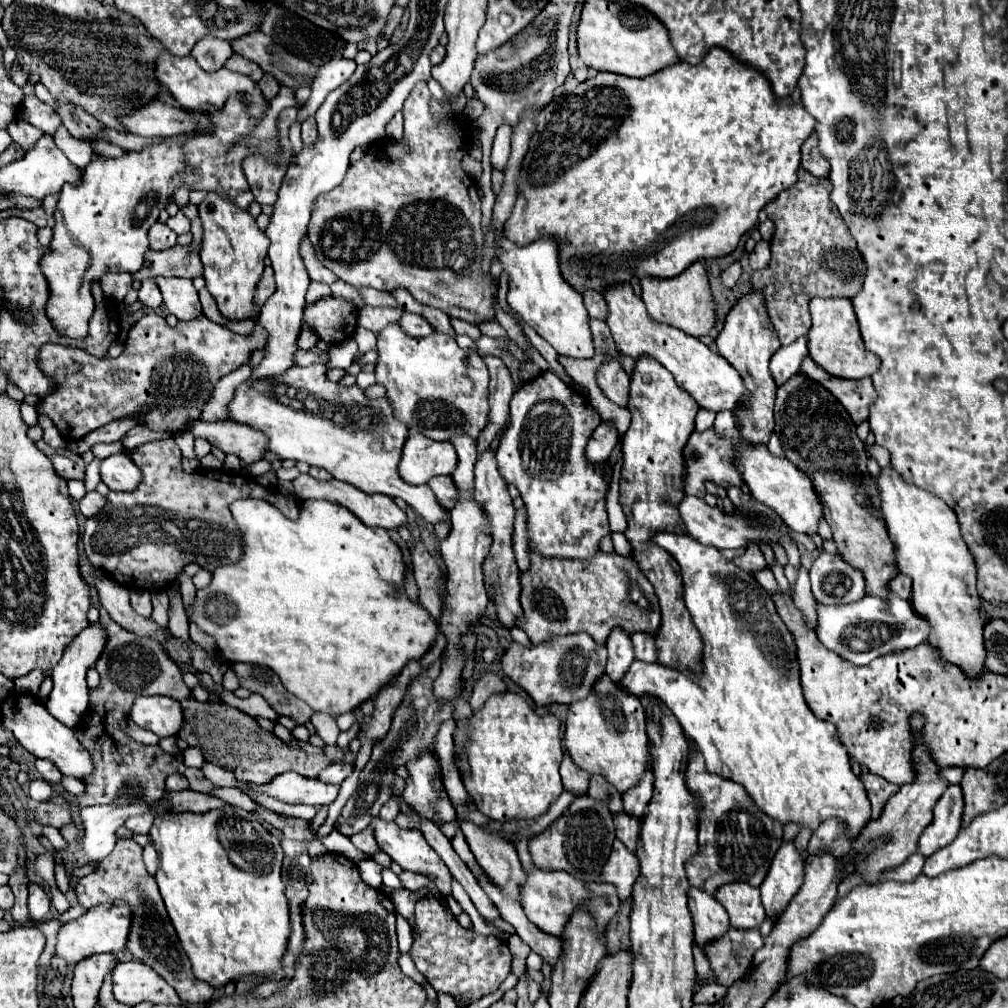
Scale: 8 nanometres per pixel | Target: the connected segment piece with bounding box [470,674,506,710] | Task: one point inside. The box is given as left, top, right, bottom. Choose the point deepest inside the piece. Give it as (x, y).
(489, 684)

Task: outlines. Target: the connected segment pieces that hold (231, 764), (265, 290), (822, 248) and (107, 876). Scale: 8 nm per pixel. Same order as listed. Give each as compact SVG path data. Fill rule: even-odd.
M194 698L182 700L180 704L184 710L184 726L178 732L178 738L186 740L188 746L198 746L208 762L228 768L242 782L266 784L286 770L294 770L302 776L316 778L320 770L332 764L332 760L326 754L306 754L306 752L288 748L280 738L274 736L274 732L262 730L254 718L250 718L248 714L228 704L222 704L222 702L202 704Z
M266 266L264 268L264 276L262 276L260 284L258 284L258 292L256 292L258 308L264 306L264 302L274 294L274 290L276 290L276 286L274 286L274 272L272 272L270 266Z
M800 168L798 182L790 190L784 190L782 194L778 194L778 198L774 198L764 208L766 216L770 220L774 220L774 226L776 226L774 236L770 240L772 260L770 260L768 268L756 270L750 276L750 284L752 284L752 290L764 294L766 312L772 320L772 326L774 326L776 336L782 346L792 344L796 338L808 334L808 330L810 330L808 302L814 296L854 298L854 294L858 294L858 290L862 290L862 278L866 274L866 264L864 264L862 254L856 250L854 236L850 234L850 230L846 230L846 224L838 216L838 208L830 202L830 192L832 192L832 184L828 178L814 178L812 174L806 174L806 170Z
M132 838L116 840L112 854L106 860L102 860L100 868L96 872L80 878L76 896L84 908L92 908L102 902L114 902L118 898L128 902L134 912L130 938L128 938L128 950L134 954L134 958L148 964L150 968L154 968L178 992L182 1002L186 1002L186 1004L210 1002L214 988L210 984L194 978L194 974L190 970L190 960L188 960L186 952L182 950L180 940L174 932L174 926L168 918L168 912L164 908L156 880L146 872L140 844L136 844Z

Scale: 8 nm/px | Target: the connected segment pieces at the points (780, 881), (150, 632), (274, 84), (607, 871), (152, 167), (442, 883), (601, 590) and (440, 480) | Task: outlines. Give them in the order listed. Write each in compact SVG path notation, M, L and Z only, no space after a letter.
M784 842L772 860L766 880L760 884L766 916L778 920L792 896L800 890L804 878L804 860L792 842Z
M94 570L94 582L100 594L100 604L106 608L110 618L118 622L124 630L132 630L138 636L148 636L154 638L162 646L162 650L168 654L166 644L172 638L168 628L158 628L158 624L152 618L142 618L140 614L134 614L130 600L128 600L128 590L124 586L118 586L118 582L112 580L100 580L100 572Z
M265 74L262 80L258 82L258 85L267 100L271 100L273 94L278 94L280 90L280 84L273 76L270 76L270 74Z
M614 840L612 854L602 870L602 882L614 884L618 890L620 902L626 902L632 896L632 886L638 878L638 858L626 850L626 846L620 840Z
M228 100L222 110L210 110L204 112L214 124L214 134L192 134L192 136L174 136L166 138L162 144L154 144L150 148L144 148L142 152L128 152L120 158L106 158L106 156L94 156L94 160L84 168L82 180L78 186L66 184L60 192L60 200L54 212L54 228L52 228L52 242L50 252L42 256L42 274L46 274L46 282L50 286L50 302L46 304L50 322L62 330L68 338L86 338L88 334L88 320L94 312L94 298L90 292L90 286L100 280L106 272L136 272L142 268L144 254L150 248L148 246L148 230L152 224L158 222L158 212L166 208L168 198L180 188L188 186L190 190L214 190L222 198L234 202L236 206L248 210L252 202L252 192L248 188L242 160L248 154L268 154L276 156L280 150L278 138L274 140L256 140L246 138L260 120L252 120L246 114L246 108L240 100Z
M372 818L372 824L374 824L376 842L378 842L380 850L386 852L398 866L402 866L404 870L418 872L418 874L430 878L436 884L442 898L452 894L452 874L450 874L450 870L446 870L446 864L438 858L438 854L434 854L434 850L430 850L430 844L426 842L426 838L422 838L422 832L418 832L418 830L400 830L394 822L384 822L380 818Z
M532 552L530 570L522 574L520 582L524 622L518 626L528 634L532 644L542 644L552 636L572 632L586 632L594 642L606 644L610 630L616 626L626 630L626 634L650 632L656 636L662 624L652 584L632 558L624 558L616 552L598 552L592 560L542 558Z
M436 476L428 482L428 486L432 488L432 492L436 494L438 502L446 508L452 510L452 506L456 506L458 502L458 488L452 480L452 476Z

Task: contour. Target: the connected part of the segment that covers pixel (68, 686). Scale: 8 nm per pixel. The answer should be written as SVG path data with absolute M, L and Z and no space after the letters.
M94 622L86 630L82 630L82 634L78 634L74 638L74 642L70 642L70 648L64 650L62 660L50 672L50 676L54 680L54 688L50 692L50 698L46 702L46 708L48 708L48 712L54 718L58 718L60 722L64 722L70 728L74 728L78 724L80 716L88 710L86 672L96 664L98 656L102 654L102 646L106 646L106 634L102 634L102 624L100 622Z

